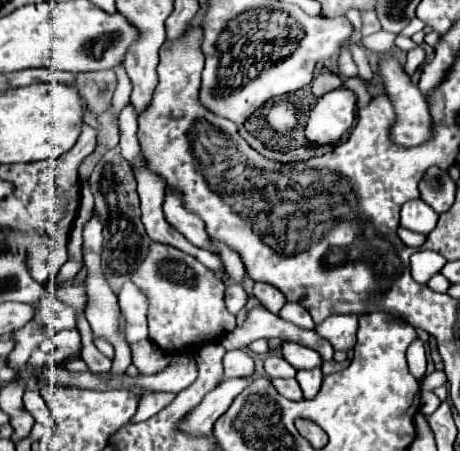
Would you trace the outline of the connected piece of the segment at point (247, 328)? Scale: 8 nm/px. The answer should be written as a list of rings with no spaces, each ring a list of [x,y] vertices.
[[[255,307],[247,313],[247,319],[243,325],[235,327],[233,333],[225,335],[221,345],[225,345],[227,351],[233,349],[243,349],[247,347],[251,341],[255,339],[271,339],[271,337],[279,337],[285,341],[293,341],[293,343],[301,343],[305,347],[315,349],[323,361],[331,361],[333,359],[333,347],[329,345],[329,341],[321,339],[315,331],[307,331],[301,329],[285,319],[281,319],[279,315],[273,315],[271,311],[267,311],[265,307]]]

